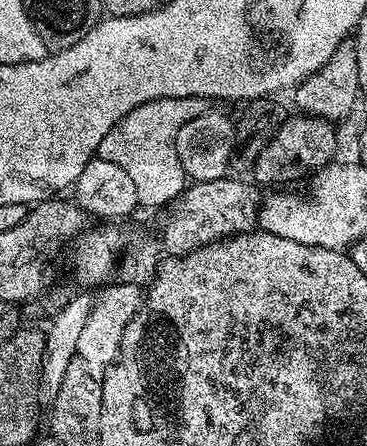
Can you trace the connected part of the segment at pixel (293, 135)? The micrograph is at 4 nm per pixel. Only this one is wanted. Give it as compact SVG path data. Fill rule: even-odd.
M305 114L287 115L286 121L280 126L280 130L276 130L276 134L268 142L268 146L264 146L264 150L260 150L260 158L256 158L254 163L254 171L252 180L255 185L258 184L274 184L270 186L290 186L293 180L305 181L311 174L316 173L319 169L326 167L335 159L334 156L338 152L338 136L334 133L335 125L329 120L322 120L318 116L308 116Z

